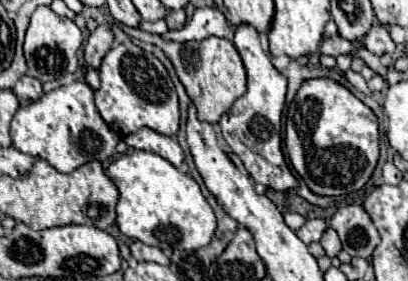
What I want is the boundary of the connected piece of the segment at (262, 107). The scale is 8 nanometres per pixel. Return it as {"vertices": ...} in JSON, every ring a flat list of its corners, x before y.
{"vertices":[[239,25,235,29,233,43,247,71,247,93,239,97,233,107,221,117,218,124,222,136,231,145,233,153,243,161,255,183,285,193,287,189,297,187,297,179,291,175,281,151,281,111,285,105,287,79,273,67,269,55,263,53,259,33,253,27]]}

